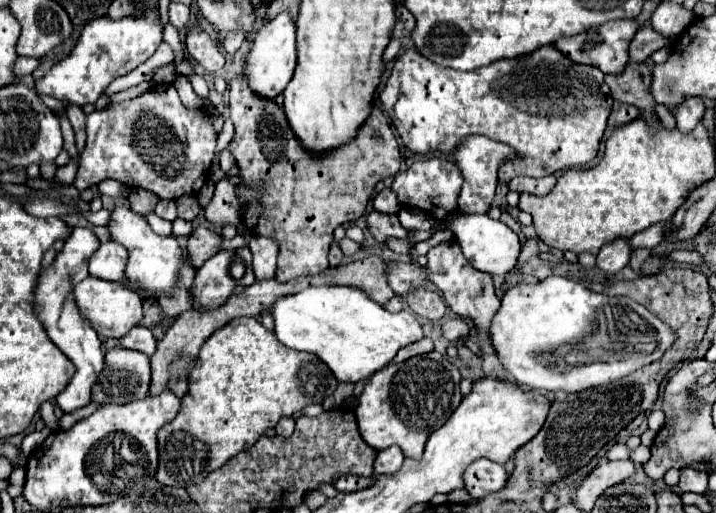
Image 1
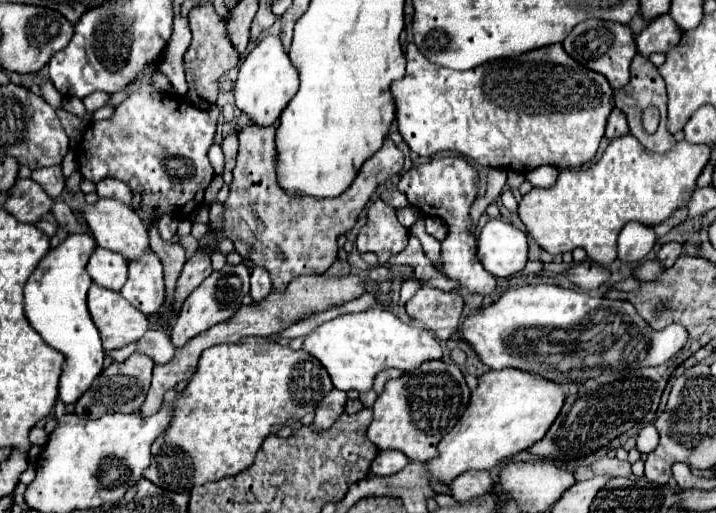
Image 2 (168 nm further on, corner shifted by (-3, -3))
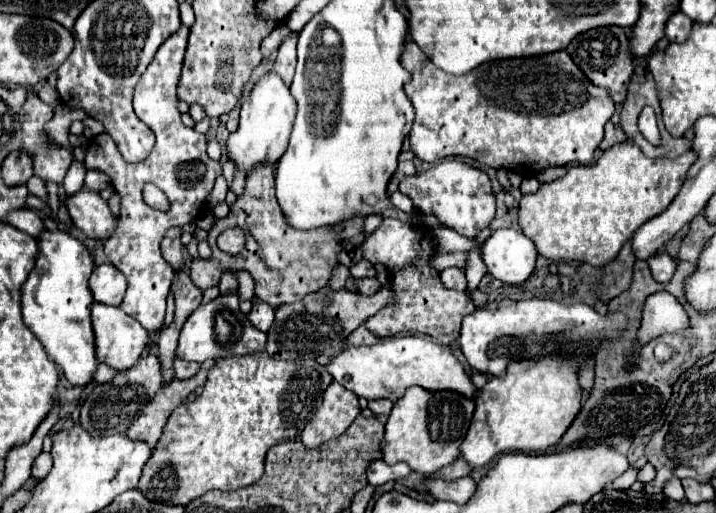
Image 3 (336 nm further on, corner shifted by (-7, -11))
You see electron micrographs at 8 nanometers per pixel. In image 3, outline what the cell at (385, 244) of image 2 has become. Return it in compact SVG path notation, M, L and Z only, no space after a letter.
M385 218L381 226L365 238L361 244L363 258L369 262L381 262L391 270L391 284L397 292L397 300L383 308L379 314L371 316L367 320L367 328L377 336L395 336L403 332L415 332L415 334L429 334L441 344L453 344L459 338L461 320L475 310L471 298L467 292L459 290L447 290L441 280L439 272L429 266L429 260L433 256L435 244L433 236L427 226L417 224L403 224L395 218Z

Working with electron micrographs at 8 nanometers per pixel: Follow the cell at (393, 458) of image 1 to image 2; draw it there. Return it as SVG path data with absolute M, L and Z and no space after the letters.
M383 450L375 456L371 464L371 472L375 476L391 476L401 472L409 464L409 458L399 450Z

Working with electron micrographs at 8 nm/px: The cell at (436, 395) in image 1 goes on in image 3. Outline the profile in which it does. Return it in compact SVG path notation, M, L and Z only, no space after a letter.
M421 386L407 388L407 392L393 404L385 422L385 436L381 440L383 460L387 464L405 462L421 476L429 476L439 468L459 458L459 444L465 438L475 402L453 390L429 392Z

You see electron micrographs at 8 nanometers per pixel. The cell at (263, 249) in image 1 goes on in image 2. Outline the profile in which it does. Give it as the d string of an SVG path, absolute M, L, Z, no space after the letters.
M253 268L253 274L251 274L251 292L249 292L249 296L253 298L253 304L265 300L265 296L269 296L269 292L271 292L271 278L269 278L267 270Z

